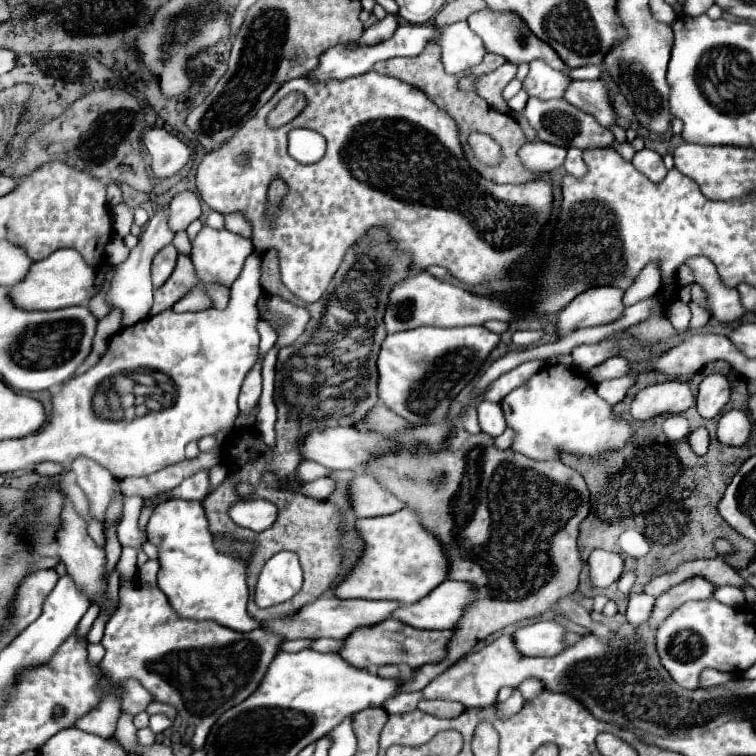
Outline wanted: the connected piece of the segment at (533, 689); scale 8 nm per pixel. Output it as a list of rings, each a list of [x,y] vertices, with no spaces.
[[[527,679],[521,687],[519,687],[519,691],[521,691],[521,695],[523,695],[523,701],[531,701],[533,697],[537,697],[539,693],[541,693],[541,683],[537,683],[537,679]]]

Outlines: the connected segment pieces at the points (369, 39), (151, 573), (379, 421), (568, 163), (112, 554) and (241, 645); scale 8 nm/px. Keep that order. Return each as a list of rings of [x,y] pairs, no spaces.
[[[387,15],[383,21],[377,21],[375,25],[367,27],[357,41],[349,41],[347,45],[353,45],[353,43],[355,45],[377,45],[377,43],[389,39],[393,35],[393,31],[397,29],[397,25],[399,25],[397,17],[395,15]]]
[[[149,559],[143,563],[137,571],[137,581],[139,583],[155,583],[157,581],[157,571],[159,571],[159,559]]]
[[[377,405],[373,407],[373,411],[369,413],[369,419],[365,419],[365,423],[357,423],[355,429],[359,431],[371,431],[371,429],[377,429],[381,431],[383,435],[391,435],[395,431],[403,431],[407,429],[409,423],[405,419],[401,419],[399,415],[395,415],[393,411],[389,411],[387,407],[383,405]]]
[[[567,149],[567,157],[565,157],[565,171],[575,175],[575,177],[583,177],[587,173],[585,161],[581,157],[583,153],[579,149]]]
[[[111,527],[111,533],[107,533],[109,539],[107,539],[107,545],[105,545],[105,551],[107,551],[107,571],[111,573],[111,569],[117,565],[119,561],[119,555],[121,555],[121,543],[115,535],[115,527]]]
[[[121,577],[121,579],[119,579],[119,607],[117,607],[117,611],[111,615],[111,619],[107,621],[107,625],[105,625],[105,635],[103,635],[103,641],[101,641],[101,645],[105,647],[105,657],[103,657],[103,661],[101,661],[101,665],[99,665],[99,667],[101,667],[101,673],[103,673],[103,677],[101,677],[101,681],[99,681],[99,689],[103,691],[103,693],[101,693],[101,701],[99,701],[93,709],[89,709],[83,717],[79,717],[79,719],[73,723],[73,727],[79,729],[79,731],[85,731],[85,733],[99,735],[99,737],[109,737],[109,735],[113,735],[113,733],[115,733],[115,727],[117,727],[117,719],[120,717],[121,699],[119,699],[119,687],[121,687],[127,679],[135,679],[135,681],[139,681],[157,701],[161,701],[161,703],[171,703],[171,705],[179,711],[179,717],[185,719],[187,725],[195,725],[195,731],[193,731],[193,737],[191,737],[189,745],[195,747],[195,749],[201,749],[201,747],[205,745],[205,739],[207,739],[207,735],[209,735],[211,725],[221,717],[221,713],[225,713],[227,709],[231,709],[231,707],[243,703],[243,701],[259,687],[259,683],[261,683],[261,679],[265,677],[265,673],[267,673],[271,661],[273,661],[275,655],[281,651],[281,643],[283,643],[283,641],[285,641],[285,639],[283,639],[281,635],[271,633],[271,631],[265,631],[265,629],[257,629],[257,631],[249,631],[249,633],[239,633],[239,631],[233,631],[233,629],[229,629],[229,627],[223,627],[223,625],[219,625],[219,623],[215,623],[215,621],[183,619],[183,617],[179,617],[179,615],[175,613],[175,609],[173,609],[173,607],[169,605],[169,601],[167,601],[167,595],[165,595],[157,585],[137,585],[137,581],[129,581],[129,579],[123,579],[123,577]]]

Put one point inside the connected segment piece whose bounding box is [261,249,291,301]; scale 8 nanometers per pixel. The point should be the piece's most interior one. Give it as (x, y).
(270, 279)

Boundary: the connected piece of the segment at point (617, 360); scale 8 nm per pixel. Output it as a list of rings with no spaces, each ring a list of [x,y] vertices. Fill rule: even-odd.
[[[613,357],[601,363],[597,369],[585,373],[587,379],[593,379],[593,383],[601,383],[605,379],[615,379],[615,377],[625,377],[631,371],[631,365],[625,357]]]

